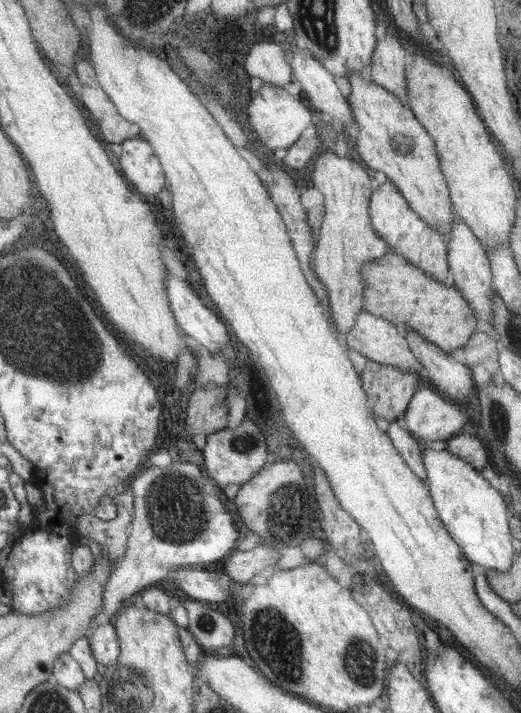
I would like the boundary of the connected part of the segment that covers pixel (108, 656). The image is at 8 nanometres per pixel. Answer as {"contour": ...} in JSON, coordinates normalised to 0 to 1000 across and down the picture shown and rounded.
{"contour":[[[217,872],[213,875],[194,875],[171,898],[175,898],[175,906],[179,906],[182,923],[198,934],[228,928],[228,923],[236,917],[236,909],[232,909],[232,898],[228,898],[225,881],[221,881]]]}

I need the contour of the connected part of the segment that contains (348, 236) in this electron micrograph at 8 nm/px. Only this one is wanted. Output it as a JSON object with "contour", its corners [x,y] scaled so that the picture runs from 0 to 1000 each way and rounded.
{"contour":[[[643,213],[612,216],[601,224],[597,255],[620,275],[624,306],[612,317],[612,337],[605,348],[605,381],[612,396],[628,401],[635,412],[635,440],[651,471],[666,471],[689,440],[701,432],[701,396],[697,376],[716,365],[735,365],[735,359],[758,353],[758,348],[727,331],[712,306],[712,278],[716,278],[716,241],[670,222],[651,222]]]}

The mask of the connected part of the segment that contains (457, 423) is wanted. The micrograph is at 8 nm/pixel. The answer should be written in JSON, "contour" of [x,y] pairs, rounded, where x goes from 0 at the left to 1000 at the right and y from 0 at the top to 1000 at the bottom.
{"contour":[[[839,544],[804,547],[774,586],[781,603],[789,603],[808,620],[862,620],[866,614],[885,612],[889,597],[900,592],[893,569],[858,561]]]}

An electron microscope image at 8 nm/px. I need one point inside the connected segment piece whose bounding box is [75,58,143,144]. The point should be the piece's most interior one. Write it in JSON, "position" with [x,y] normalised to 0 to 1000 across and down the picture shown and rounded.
{"position":[217,177]}

